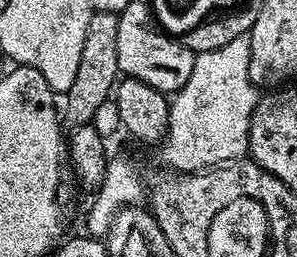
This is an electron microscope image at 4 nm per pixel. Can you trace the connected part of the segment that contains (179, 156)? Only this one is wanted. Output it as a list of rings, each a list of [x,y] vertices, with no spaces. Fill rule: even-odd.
[[[249,36],[232,39],[216,51],[204,51],[194,58],[192,75],[180,92],[170,101],[170,126],[165,141],[161,142],[162,157],[171,170],[179,173],[197,173],[203,169],[225,165],[247,156],[250,147],[250,120],[252,111],[258,106],[259,90],[248,79],[250,58]]]

